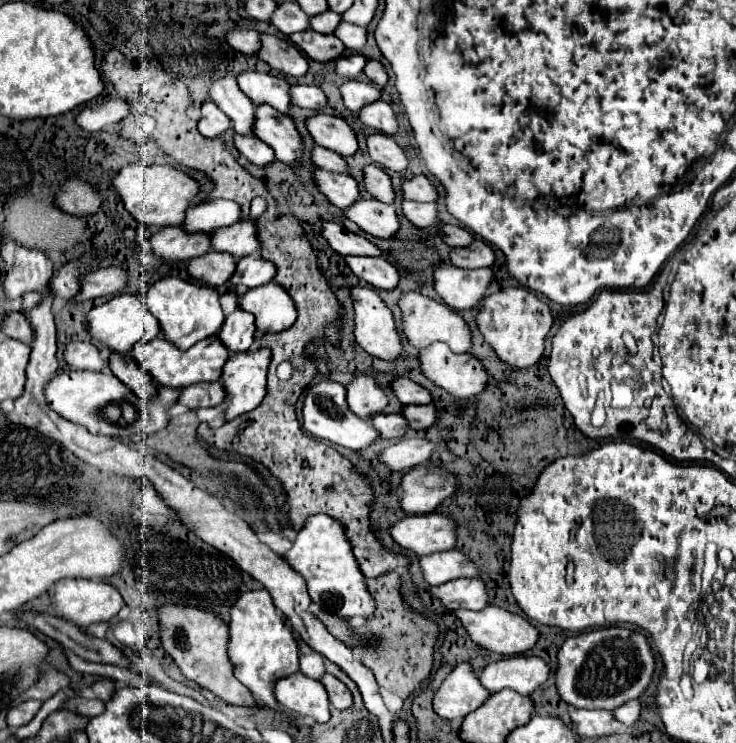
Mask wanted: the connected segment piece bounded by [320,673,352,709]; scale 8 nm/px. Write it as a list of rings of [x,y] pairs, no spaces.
[[[324,673],[324,675],[320,677],[320,683],[326,687],[328,699],[330,699],[330,703],[332,703],[334,707],[338,707],[338,709],[348,709],[348,707],[350,707],[352,695],[350,695],[350,691],[346,689],[346,685],[344,685],[340,679],[336,679],[336,677],[330,675],[330,673]]]

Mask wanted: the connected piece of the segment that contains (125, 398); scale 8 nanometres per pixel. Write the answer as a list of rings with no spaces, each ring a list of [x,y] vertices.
[[[64,371],[54,375],[46,383],[46,405],[60,417],[72,423],[82,423],[92,435],[130,439],[136,433],[156,433],[168,423],[166,409],[176,403],[180,391],[170,391],[170,387],[158,387],[158,399],[152,403],[142,403],[128,387],[110,375],[108,371]]]

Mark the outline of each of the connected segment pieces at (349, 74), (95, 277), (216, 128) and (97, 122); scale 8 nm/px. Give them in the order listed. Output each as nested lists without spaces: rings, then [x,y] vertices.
[[[348,53],[334,61],[334,71],[346,79],[356,79],[362,73],[364,65],[366,65],[366,57],[358,53]]]
[[[120,267],[90,271],[82,277],[80,291],[74,295],[72,301],[86,301],[86,299],[96,299],[104,295],[114,295],[126,285],[126,281],[128,281],[128,275]]]
[[[212,101],[202,103],[200,109],[202,109],[202,117],[198,119],[198,131],[204,137],[218,137],[226,129],[230,129],[230,119],[226,119],[226,115]]]
[[[110,99],[106,103],[96,103],[92,107],[84,107],[78,115],[76,115],[76,127],[94,133],[100,129],[106,129],[114,123],[118,123],[120,119],[124,119],[128,115],[128,103],[124,99]]]

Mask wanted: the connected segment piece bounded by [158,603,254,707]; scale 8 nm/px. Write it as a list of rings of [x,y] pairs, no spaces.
[[[166,603],[158,607],[158,623],[162,627],[160,641],[166,653],[174,659],[178,669],[188,679],[196,681],[200,687],[208,689],[226,703],[254,707],[254,697],[250,689],[244,687],[232,673],[228,659],[228,625],[222,621],[222,617],[200,607]]]

